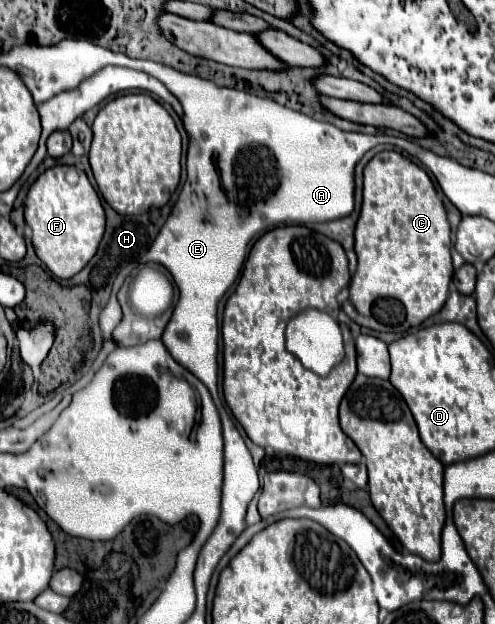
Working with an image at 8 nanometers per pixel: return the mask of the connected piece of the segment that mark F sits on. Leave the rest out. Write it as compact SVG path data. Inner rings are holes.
M54 165L46 169L32 183L24 203L24 219L32 229L32 245L38 259L60 279L70 279L94 257L106 223L100 197L86 173L68 165ZM70 169L76 171L74 183L68 181Z

